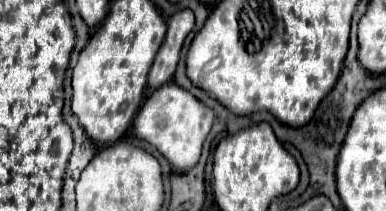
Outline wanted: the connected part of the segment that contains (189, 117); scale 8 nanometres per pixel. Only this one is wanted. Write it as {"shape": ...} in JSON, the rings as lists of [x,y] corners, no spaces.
{"shape":[[[170,81],[168,85],[162,85],[146,99],[138,115],[134,117],[132,129],[138,139],[148,141],[152,147],[156,147],[166,157],[174,171],[188,171],[200,159],[204,139],[212,129],[212,121],[214,113],[206,105],[202,105],[194,95],[178,87],[174,81]]]}

